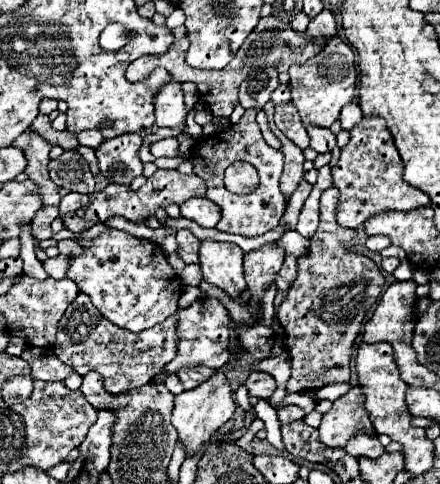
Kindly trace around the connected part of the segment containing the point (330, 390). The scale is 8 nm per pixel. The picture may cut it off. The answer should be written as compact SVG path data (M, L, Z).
M330 384L330 386L324 386L324 388L316 390L316 394L318 394L318 398L334 402L334 400L342 398L344 394L348 394L348 390L350 390L350 384Z

